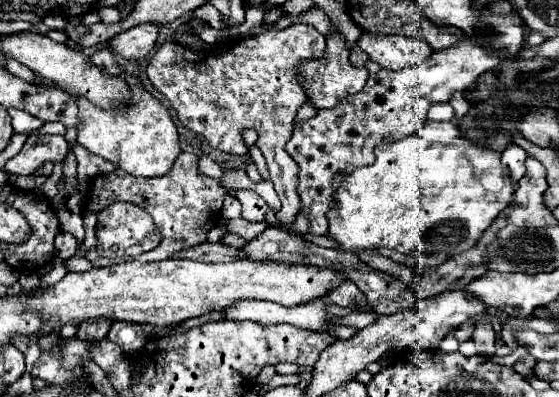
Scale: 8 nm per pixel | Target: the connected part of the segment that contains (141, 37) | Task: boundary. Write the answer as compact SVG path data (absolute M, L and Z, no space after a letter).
M141 23L113 37L113 41L109 43L109 49L117 51L125 59L137 61L151 51L151 47L155 45L155 37L159 35L159 29L161 27L157 23Z

